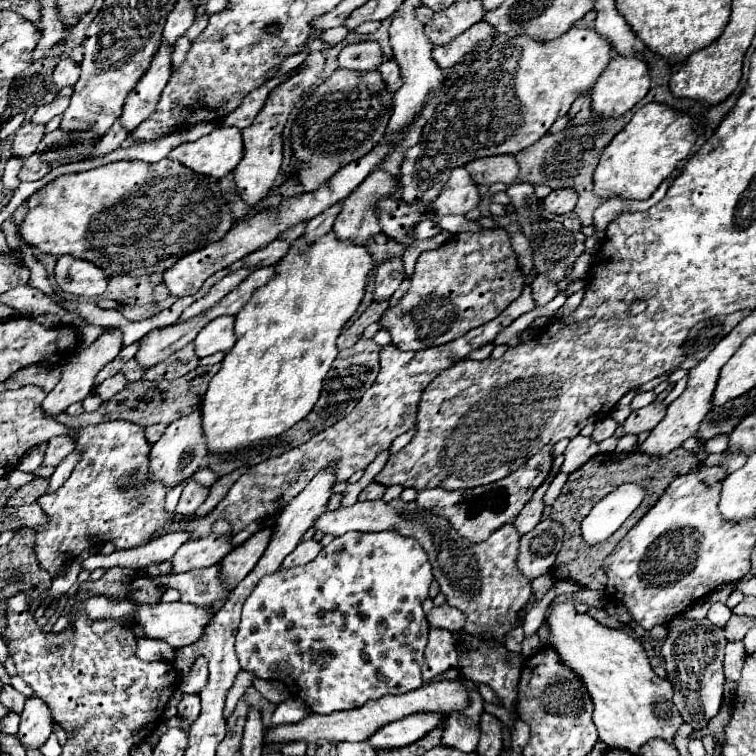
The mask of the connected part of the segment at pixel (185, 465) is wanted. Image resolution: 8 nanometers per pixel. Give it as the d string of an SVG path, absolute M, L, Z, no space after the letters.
M195 410L193 414L169 424L165 434L153 444L149 452L147 480L151 482L157 480L157 482L163 482L163 486L173 488L185 482L187 478L191 478L203 466L205 456L207 456L207 444L205 444L205 436L201 430L201 410Z

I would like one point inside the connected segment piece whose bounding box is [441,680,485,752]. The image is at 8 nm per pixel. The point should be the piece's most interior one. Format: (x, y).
(461, 731)

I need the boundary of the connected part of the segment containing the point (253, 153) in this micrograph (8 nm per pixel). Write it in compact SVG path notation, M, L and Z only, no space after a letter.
M311 52L309 58L305 60L301 72L291 76L287 82L283 82L279 88L275 88L265 104L265 108L259 112L255 122L243 130L243 144L245 144L245 154L239 166L233 170L235 174L235 184L237 190L247 206L257 206L261 198L267 198L273 188L277 188L277 178L281 172L281 160L283 160L283 140L281 132L287 122L289 112L293 106L299 102L299 98L321 78L325 68L325 56L321 52Z

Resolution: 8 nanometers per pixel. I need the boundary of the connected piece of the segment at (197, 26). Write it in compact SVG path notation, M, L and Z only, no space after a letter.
M207 12L199 14L199 16L195 18L195 22L193 22L193 26L187 30L187 38L189 38L189 40L195 40L195 38L205 30L207 22L209 22L209 14L207 14Z

